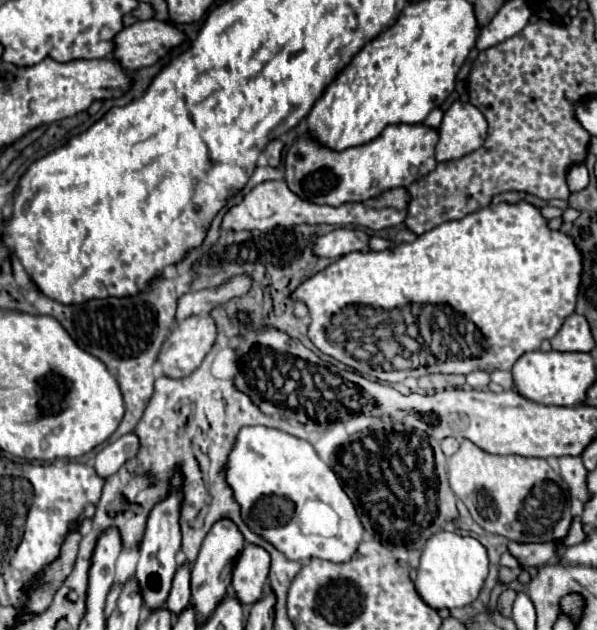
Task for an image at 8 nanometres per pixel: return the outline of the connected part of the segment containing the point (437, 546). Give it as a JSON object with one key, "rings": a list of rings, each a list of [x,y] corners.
{"rings":[[[442,531],[430,537],[422,551],[416,577],[416,591],[434,609],[466,607],[478,597],[486,575],[488,575],[486,549],[472,537],[460,537],[456,533]]]}

